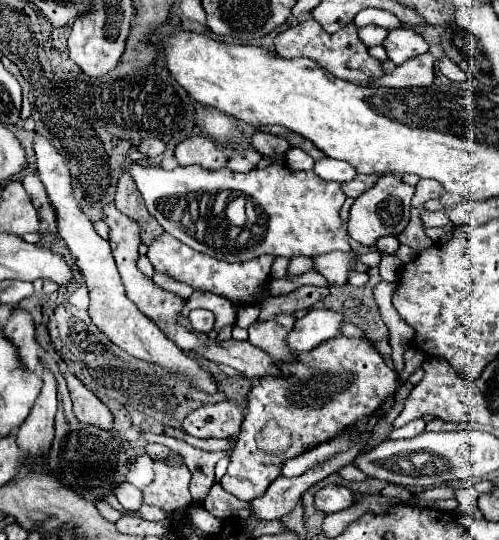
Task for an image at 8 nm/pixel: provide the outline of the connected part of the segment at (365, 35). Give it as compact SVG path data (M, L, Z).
M374 25L358 29L358 37L360 37L360 41L362 41L366 47L380 45L380 43L386 39L386 35L388 35L388 33L386 33L382 27L374 27Z

